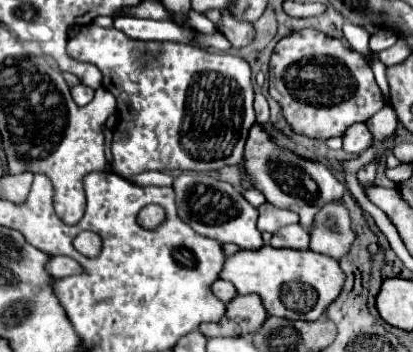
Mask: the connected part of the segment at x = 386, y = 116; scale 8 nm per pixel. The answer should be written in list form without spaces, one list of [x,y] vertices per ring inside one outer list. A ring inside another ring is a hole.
[[[383,107],[379,113],[375,113],[367,121],[367,127],[371,129],[371,135],[373,135],[371,147],[379,147],[385,139],[389,139],[395,133],[397,115],[395,115],[395,111],[391,107]]]

